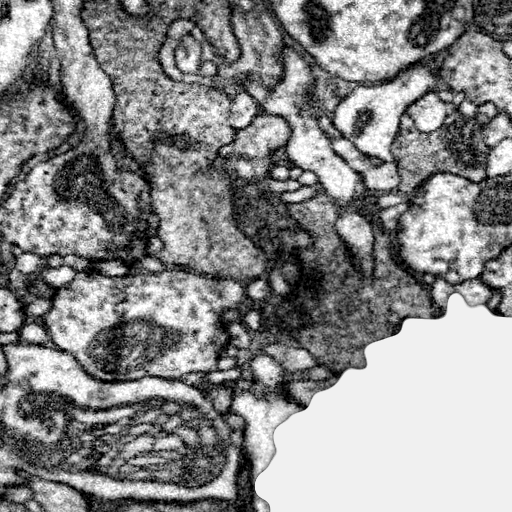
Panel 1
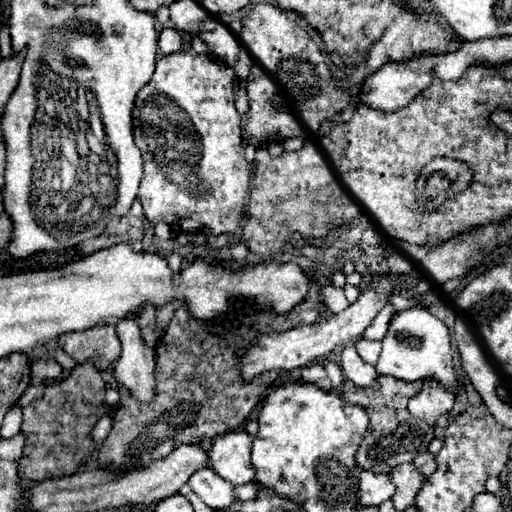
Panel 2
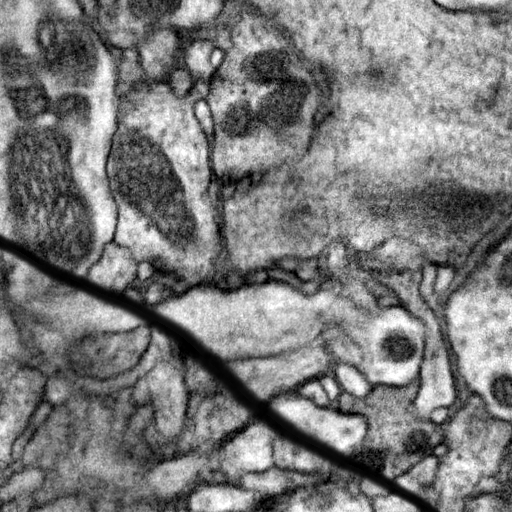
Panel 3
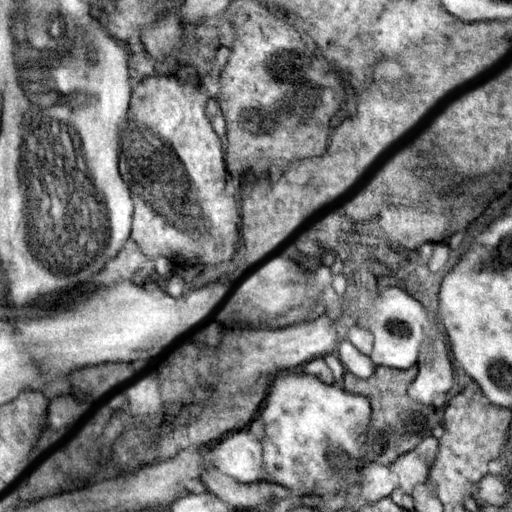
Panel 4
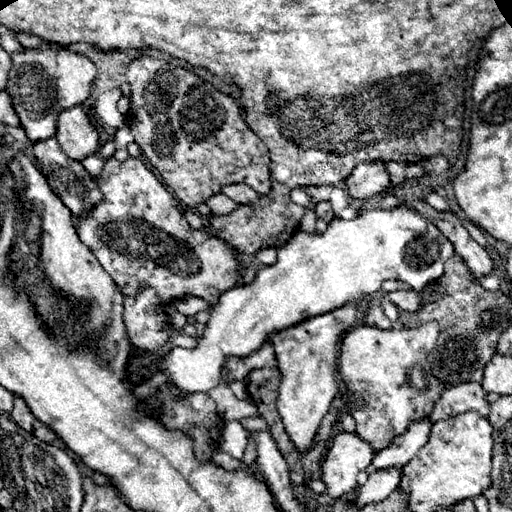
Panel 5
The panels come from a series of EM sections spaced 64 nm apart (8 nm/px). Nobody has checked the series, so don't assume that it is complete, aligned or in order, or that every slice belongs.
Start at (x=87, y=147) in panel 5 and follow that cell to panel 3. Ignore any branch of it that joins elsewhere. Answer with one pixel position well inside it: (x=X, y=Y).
(x=156, y=52)

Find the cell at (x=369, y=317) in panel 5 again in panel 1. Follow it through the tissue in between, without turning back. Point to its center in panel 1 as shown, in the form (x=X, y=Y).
(x=390, y=217)

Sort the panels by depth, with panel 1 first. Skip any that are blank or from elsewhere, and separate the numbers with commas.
1, 2, 4, 3, 5

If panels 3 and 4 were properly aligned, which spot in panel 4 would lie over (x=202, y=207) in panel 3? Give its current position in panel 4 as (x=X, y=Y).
(x=219, y=207)

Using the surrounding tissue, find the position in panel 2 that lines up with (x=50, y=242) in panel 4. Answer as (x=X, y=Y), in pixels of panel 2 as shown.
(x=55, y=203)

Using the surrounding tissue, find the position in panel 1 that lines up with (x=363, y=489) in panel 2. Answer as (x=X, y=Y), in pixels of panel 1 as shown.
(x=504, y=179)

